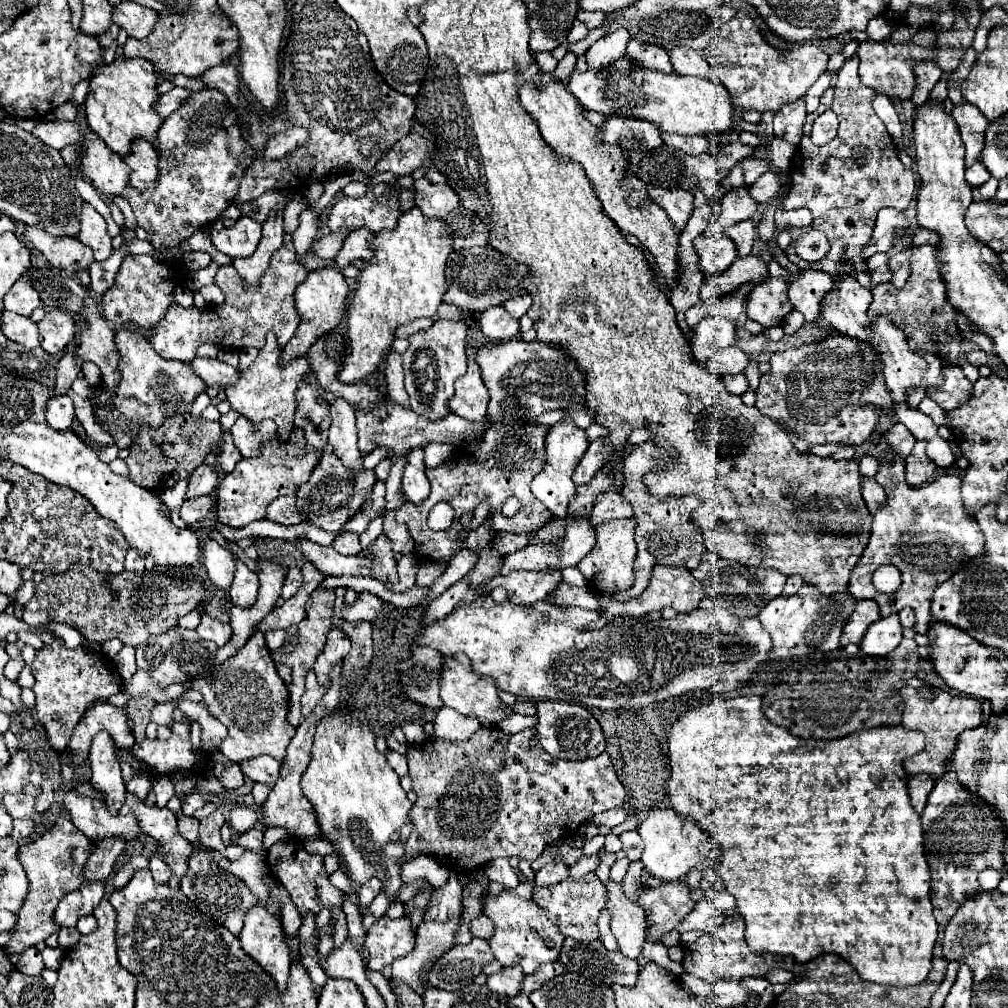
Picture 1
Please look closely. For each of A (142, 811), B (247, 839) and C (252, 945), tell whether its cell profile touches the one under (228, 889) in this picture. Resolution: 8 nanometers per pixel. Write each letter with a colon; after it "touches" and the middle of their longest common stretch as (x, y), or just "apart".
A: touches (187, 869)
B: apart
C: touches (245, 917)

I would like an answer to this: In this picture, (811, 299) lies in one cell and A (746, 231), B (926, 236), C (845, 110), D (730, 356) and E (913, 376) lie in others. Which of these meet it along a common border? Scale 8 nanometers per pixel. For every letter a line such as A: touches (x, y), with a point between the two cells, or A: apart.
A: apart
B: apart
C: touches (826, 273)
D: apart
E: touches (825, 297)

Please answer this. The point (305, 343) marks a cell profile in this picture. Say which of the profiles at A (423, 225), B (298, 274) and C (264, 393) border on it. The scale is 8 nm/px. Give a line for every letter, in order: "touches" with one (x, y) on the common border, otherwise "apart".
A: touches (346, 306)
B: touches (296, 311)
C: touches (290, 360)

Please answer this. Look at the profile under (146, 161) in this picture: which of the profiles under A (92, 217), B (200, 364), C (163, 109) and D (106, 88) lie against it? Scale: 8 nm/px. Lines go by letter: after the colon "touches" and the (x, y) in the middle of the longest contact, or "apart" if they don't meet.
A: apart
B: apart
C: apart
D: touches (138, 138)

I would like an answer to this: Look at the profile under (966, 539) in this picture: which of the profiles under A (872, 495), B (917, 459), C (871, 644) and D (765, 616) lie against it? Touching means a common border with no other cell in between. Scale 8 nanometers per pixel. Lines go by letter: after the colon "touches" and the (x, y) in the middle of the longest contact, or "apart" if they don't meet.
A: touches (884, 494)
B: touches (907, 482)
C: touches (889, 614)
D: touches (852, 595)

